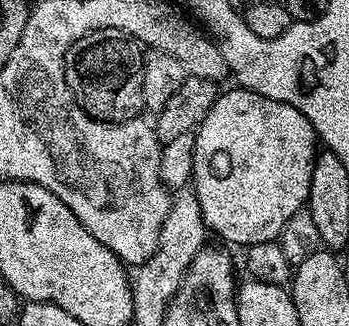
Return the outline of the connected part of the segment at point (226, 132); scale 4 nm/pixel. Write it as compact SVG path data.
M232 87L218 96L207 119L195 130L194 167L191 188L199 199L206 230L218 233L233 245L248 247L278 240L283 223L309 200L313 159L319 152L319 137L303 111L295 111L279 99L267 99L250 89Z

